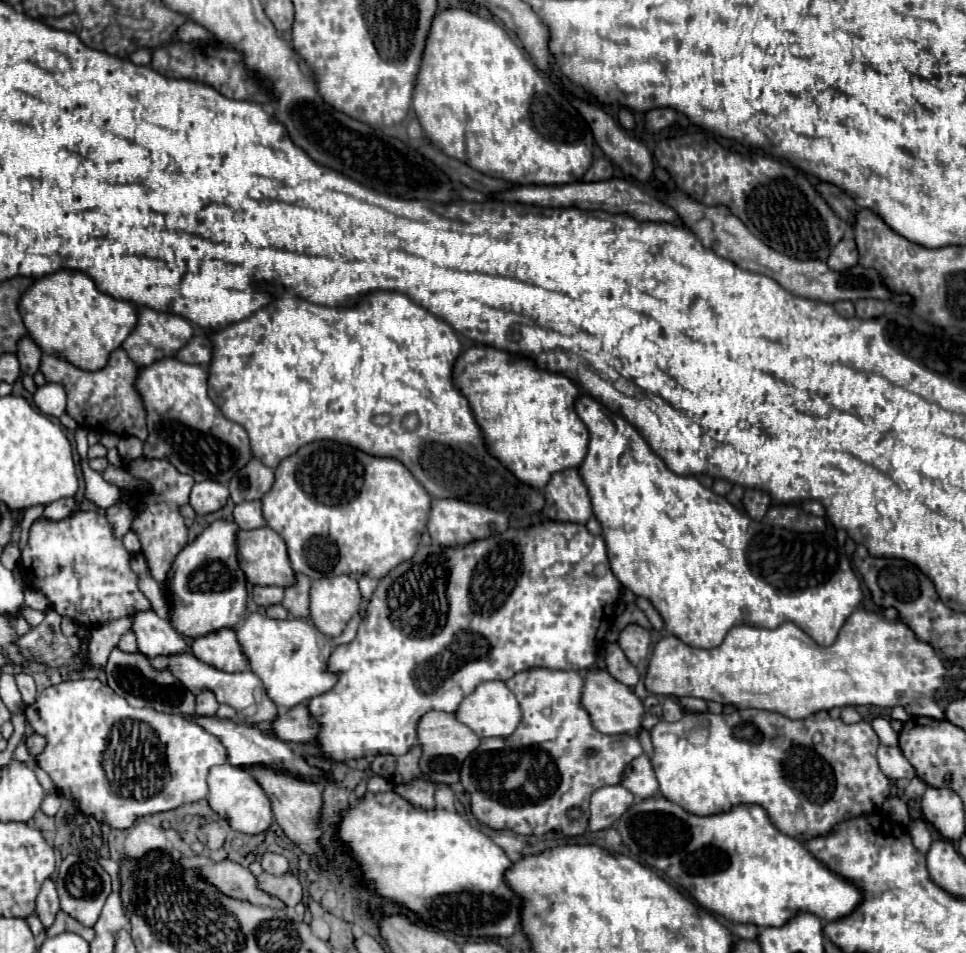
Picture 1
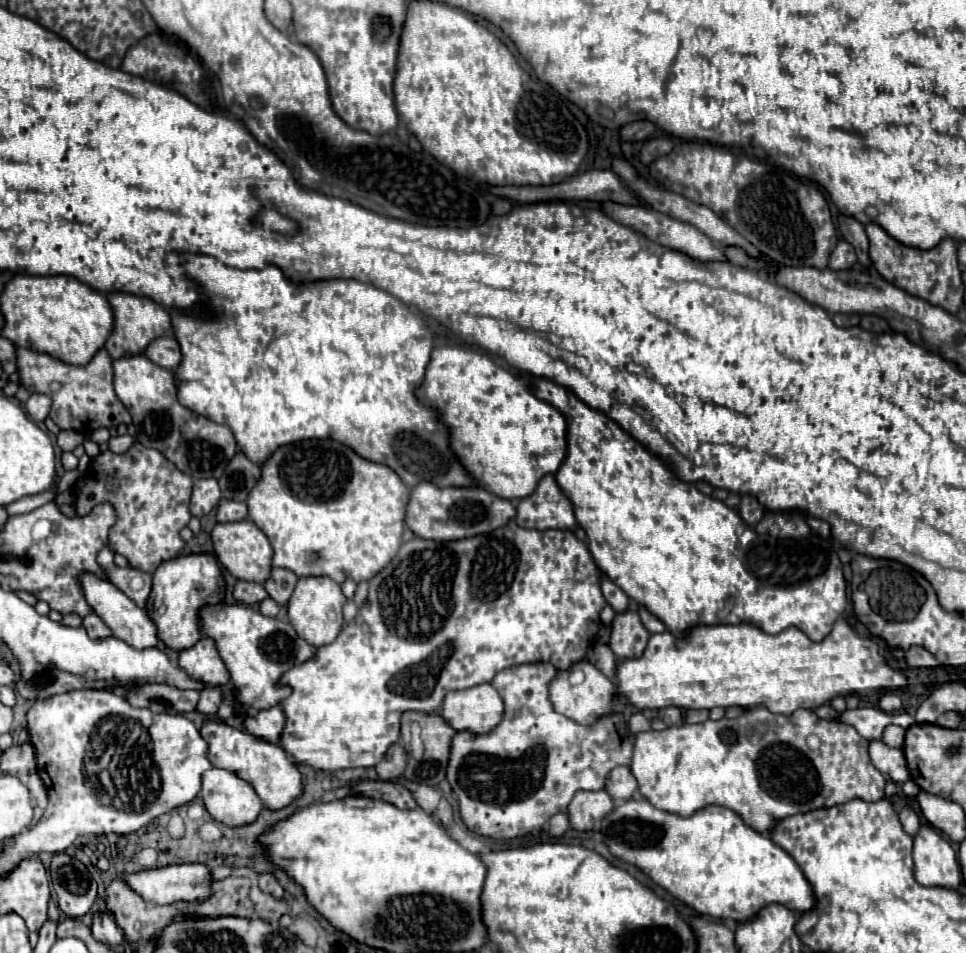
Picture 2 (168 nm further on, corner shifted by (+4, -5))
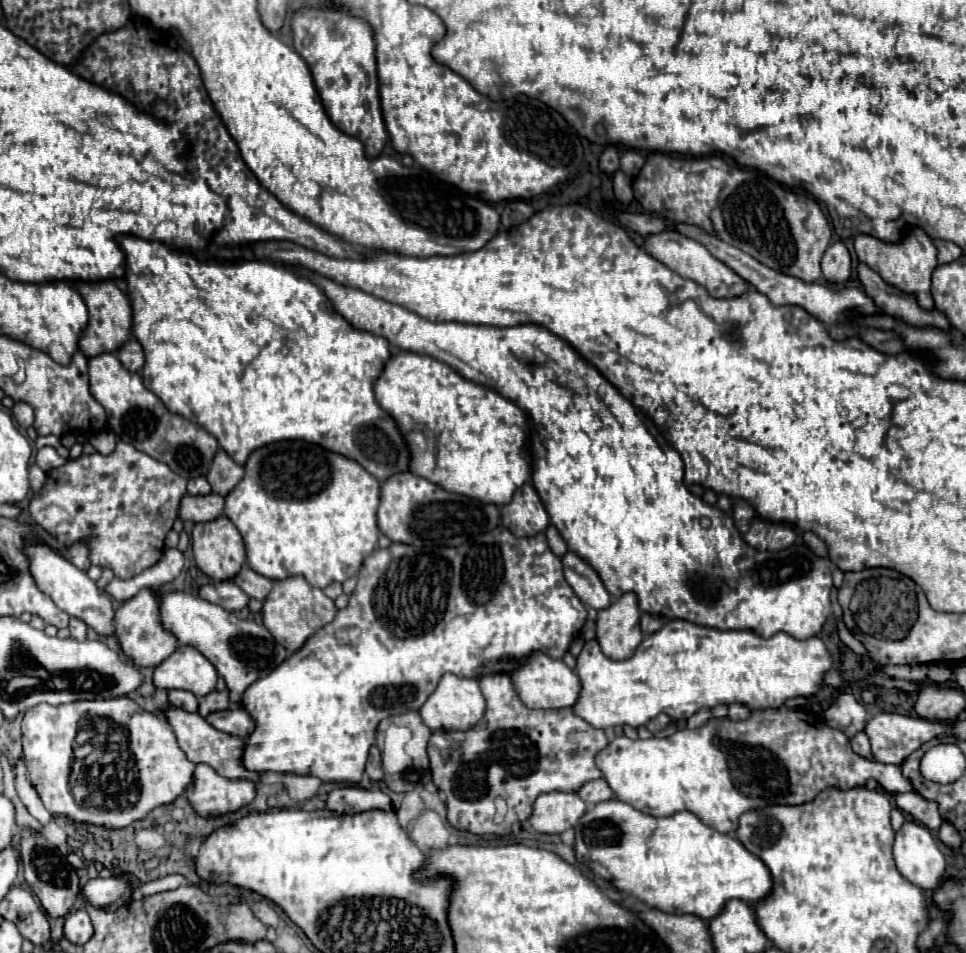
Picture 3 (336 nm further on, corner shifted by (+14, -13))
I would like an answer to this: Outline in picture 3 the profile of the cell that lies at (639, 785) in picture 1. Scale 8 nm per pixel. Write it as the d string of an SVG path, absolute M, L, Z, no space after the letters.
M598 778L598 780L590 780L586 782L580 790L578 790L578 796L588 804L598 804L598 802L604 802L604 800L612 800L616 794L614 790L610 790L608 782L604 778Z

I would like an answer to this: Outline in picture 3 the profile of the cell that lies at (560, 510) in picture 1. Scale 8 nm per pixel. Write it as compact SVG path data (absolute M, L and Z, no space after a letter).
M532 482L518 488L512 502L502 506L502 524L518 538L540 534L550 526L550 516Z

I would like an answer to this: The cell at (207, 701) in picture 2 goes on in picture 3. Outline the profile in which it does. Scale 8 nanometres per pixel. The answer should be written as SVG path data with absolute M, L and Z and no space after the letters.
M210 692L210 694L206 694L206 696L202 696L200 700L200 708L198 708L198 714L200 716L208 716L208 714L212 714L212 712L218 712L218 710L226 710L228 706L230 706L230 702L228 702L228 694L224 694L224 692Z

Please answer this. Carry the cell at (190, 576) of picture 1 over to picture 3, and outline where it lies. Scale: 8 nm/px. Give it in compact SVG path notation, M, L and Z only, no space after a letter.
M144 588L134 598L124 602L116 610L114 622L116 638L120 642L122 652L130 656L136 666L158 666L178 648L178 640L174 638L174 634L170 634L160 622L160 594L152 588Z

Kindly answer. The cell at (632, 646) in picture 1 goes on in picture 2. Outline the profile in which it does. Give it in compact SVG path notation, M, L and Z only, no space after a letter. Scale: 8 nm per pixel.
M636 610L616 612L610 636L610 648L616 658L638 658L644 652L648 638L650 632L642 626Z

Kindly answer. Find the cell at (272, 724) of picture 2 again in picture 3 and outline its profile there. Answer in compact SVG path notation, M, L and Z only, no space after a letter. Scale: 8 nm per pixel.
M244 708L238 710L222 710L206 716L206 720L220 732L238 736L238 738L248 738L254 732L254 718L250 718L250 712Z

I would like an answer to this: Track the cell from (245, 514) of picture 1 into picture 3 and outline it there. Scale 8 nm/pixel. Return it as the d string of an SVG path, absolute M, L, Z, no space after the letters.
M218 494L208 496L184 496L180 518L192 522L212 522L224 514L224 498Z

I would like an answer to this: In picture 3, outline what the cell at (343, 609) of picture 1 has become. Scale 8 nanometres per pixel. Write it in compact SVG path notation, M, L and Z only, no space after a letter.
M290 576L286 580L274 582L272 592L264 600L262 618L264 618L264 626L274 634L276 642L282 644L290 654L294 654L308 642L310 636L314 636L318 630L322 630L322 626L330 624L334 620L336 612L338 610L334 606L334 600L324 596L324 592L320 588L310 586L306 582L306 578L302 578L302 576Z

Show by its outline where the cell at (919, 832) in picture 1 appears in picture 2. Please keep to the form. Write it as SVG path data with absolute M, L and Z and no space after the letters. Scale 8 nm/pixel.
M906 806L906 808L900 810L900 822L902 822L904 830L906 830L910 836L914 836L916 830L920 828L920 818L918 818L918 814L916 814L910 806Z

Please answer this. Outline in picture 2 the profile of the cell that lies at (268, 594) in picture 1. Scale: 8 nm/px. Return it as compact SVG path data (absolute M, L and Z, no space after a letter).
M238 580L234 584L234 590L232 590L232 596L242 602L242 604L258 604L262 602L264 598L268 598L266 590L262 584L256 584L256 582L244 582L244 580Z

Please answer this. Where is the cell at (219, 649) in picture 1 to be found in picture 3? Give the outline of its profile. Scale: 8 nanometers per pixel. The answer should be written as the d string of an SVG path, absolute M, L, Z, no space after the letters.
M178 646L176 652L172 656L168 656L156 670L154 670L154 684L158 688L180 688L180 690L190 690L196 698L202 698L206 694L210 694L216 688L216 668L192 646Z

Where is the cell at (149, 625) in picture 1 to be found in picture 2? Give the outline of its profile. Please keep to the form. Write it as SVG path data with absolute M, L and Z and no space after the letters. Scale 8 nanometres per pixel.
M84 572L78 576L78 582L80 582L80 588L82 588L82 594L88 602L88 606L106 622L106 626L112 630L112 636L114 638L120 638L124 642L128 642L130 646L142 650L142 648L152 648L158 644L158 636L156 636L156 626L152 624L152 620L148 618L148 614L138 608L122 590L118 590L112 582L108 580L102 580L98 578L96 574L90 574L90 572Z

